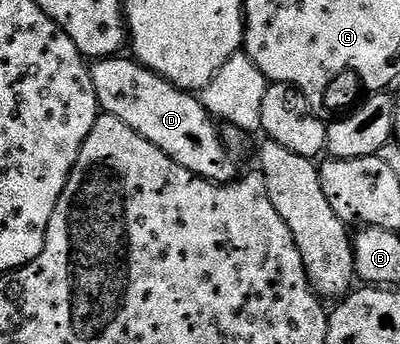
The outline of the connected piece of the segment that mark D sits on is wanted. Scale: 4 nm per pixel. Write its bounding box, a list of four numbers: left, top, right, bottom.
[90,58,240,184]

